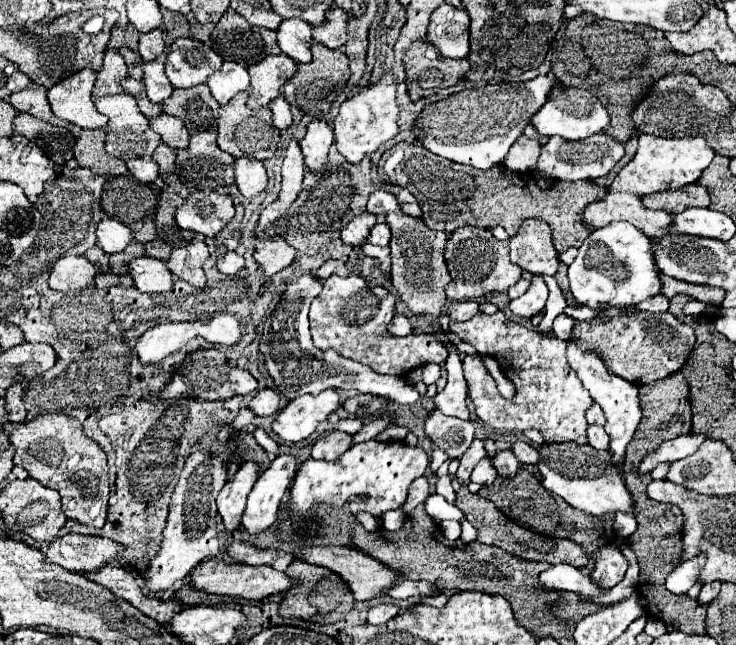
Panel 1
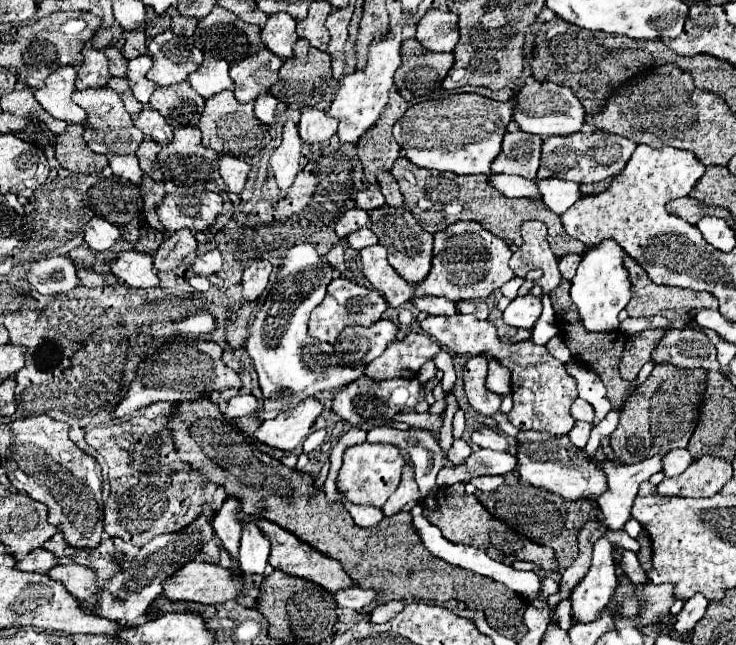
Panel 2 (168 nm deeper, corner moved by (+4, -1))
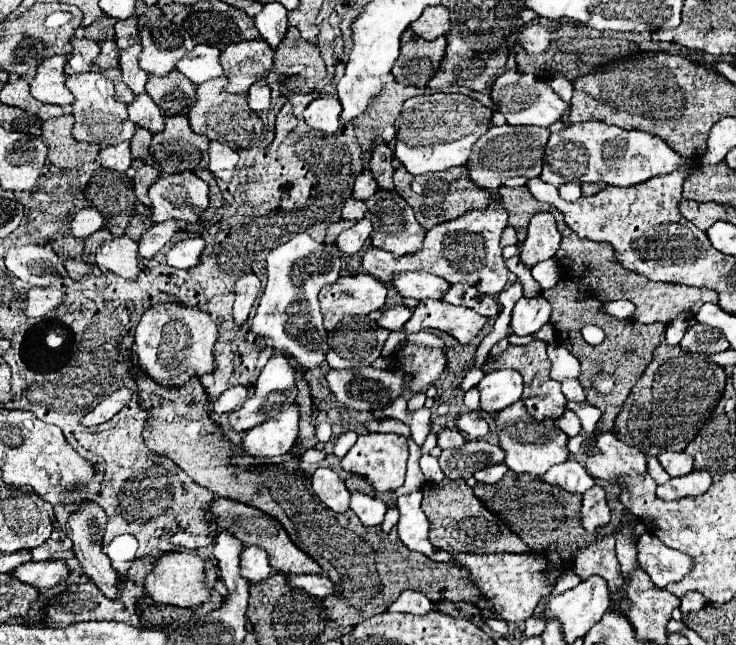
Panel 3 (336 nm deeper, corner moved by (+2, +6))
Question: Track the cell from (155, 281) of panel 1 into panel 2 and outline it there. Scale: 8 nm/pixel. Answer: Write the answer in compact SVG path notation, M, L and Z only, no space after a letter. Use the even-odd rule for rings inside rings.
M121 252L117 260L111 262L111 272L127 282L131 288L155 288L159 286L157 272L153 268L153 258L141 252Z

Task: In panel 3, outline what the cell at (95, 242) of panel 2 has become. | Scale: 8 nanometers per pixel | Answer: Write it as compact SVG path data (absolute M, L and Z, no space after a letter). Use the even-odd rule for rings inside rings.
M85 207L85 209L81 209L73 217L73 221L71 221L71 233L75 237L79 237L79 239L85 239L91 233L95 233L97 229L101 229L103 225L105 225L105 217L97 209Z

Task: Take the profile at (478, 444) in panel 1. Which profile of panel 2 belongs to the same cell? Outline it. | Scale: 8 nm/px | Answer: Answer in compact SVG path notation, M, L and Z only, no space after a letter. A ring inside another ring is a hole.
M459 438L459 440L455 440L453 442L453 446L451 446L451 450L449 450L449 460L453 462L453 464L465 464L465 460L471 456L471 446L463 440L463 438Z

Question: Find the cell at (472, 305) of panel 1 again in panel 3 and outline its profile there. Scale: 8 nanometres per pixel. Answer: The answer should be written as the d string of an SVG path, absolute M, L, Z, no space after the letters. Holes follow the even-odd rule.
M405 271L393 275L393 287L401 297L411 299L441 299L449 283L437 275L423 273L423 271Z

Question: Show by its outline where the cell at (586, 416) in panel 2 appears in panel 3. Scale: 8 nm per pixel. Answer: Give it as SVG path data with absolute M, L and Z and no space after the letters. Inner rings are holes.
M563 379L561 381L561 391L567 399L571 401L579 401L579 403L585 403L585 393L583 393L583 387L579 385L579 381L575 379Z

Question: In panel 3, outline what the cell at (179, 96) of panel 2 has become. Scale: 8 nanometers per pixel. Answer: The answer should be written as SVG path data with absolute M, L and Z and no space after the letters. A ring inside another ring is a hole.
M173 69L165 77L149 75L145 85L147 95L159 105L163 117L177 117L177 113L187 113L195 101L195 85Z

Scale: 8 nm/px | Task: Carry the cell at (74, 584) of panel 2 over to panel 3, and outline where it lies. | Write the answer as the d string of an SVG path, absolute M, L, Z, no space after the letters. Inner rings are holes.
M39 561L39 563L19 565L15 571L11 571L11 577L31 587L47 589L57 583L67 583L69 571L63 561Z

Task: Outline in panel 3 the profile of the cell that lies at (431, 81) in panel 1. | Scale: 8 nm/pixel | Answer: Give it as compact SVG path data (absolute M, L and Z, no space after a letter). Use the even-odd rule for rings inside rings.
M407 29L401 35L401 55L397 57L391 69L393 77L401 85L413 85L423 89L429 83L429 79L437 73L445 55L445 47L445 37L425 41L411 29Z

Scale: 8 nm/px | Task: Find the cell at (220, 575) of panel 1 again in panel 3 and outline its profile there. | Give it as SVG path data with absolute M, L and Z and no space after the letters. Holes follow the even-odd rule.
M165 553L161 555L149 575L145 577L145 591L147 595L161 605L175 605L175 607L197 607L209 601L209 589L205 587L205 563L195 553Z

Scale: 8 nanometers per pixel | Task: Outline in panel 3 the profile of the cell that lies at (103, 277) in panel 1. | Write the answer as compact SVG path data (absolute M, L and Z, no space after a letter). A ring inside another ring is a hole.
M67 259L65 263L65 269L67 269L67 275L71 277L71 279L81 279L81 277L85 277L85 275L91 275L91 271L93 271L93 265L89 265L89 263L85 263L83 259Z

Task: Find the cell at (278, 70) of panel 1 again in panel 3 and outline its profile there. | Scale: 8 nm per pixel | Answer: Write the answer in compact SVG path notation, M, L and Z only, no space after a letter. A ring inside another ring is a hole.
M263 39L229 45L219 57L223 73L227 77L225 91L247 93L253 83L265 79L265 73L269 73L273 65L273 53L275 51Z

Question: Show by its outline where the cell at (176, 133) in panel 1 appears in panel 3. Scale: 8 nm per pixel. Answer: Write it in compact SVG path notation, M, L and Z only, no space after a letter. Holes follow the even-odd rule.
M147 93L135 95L133 103L127 105L129 111L129 119L139 125L149 129L151 133L159 133L163 129L163 115L159 113L157 105L151 101L151 97Z

